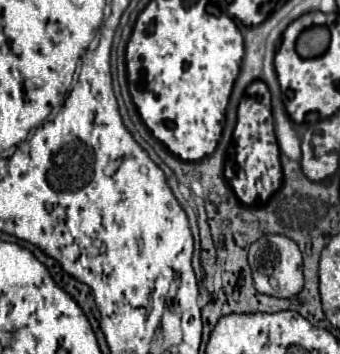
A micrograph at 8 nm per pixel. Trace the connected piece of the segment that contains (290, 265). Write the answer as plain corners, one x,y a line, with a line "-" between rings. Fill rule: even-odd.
265,234
249,248
249,266
253,270
253,282
257,292
277,298
291,298
299,294
303,288
303,272
301,272
301,252
297,244
287,236

